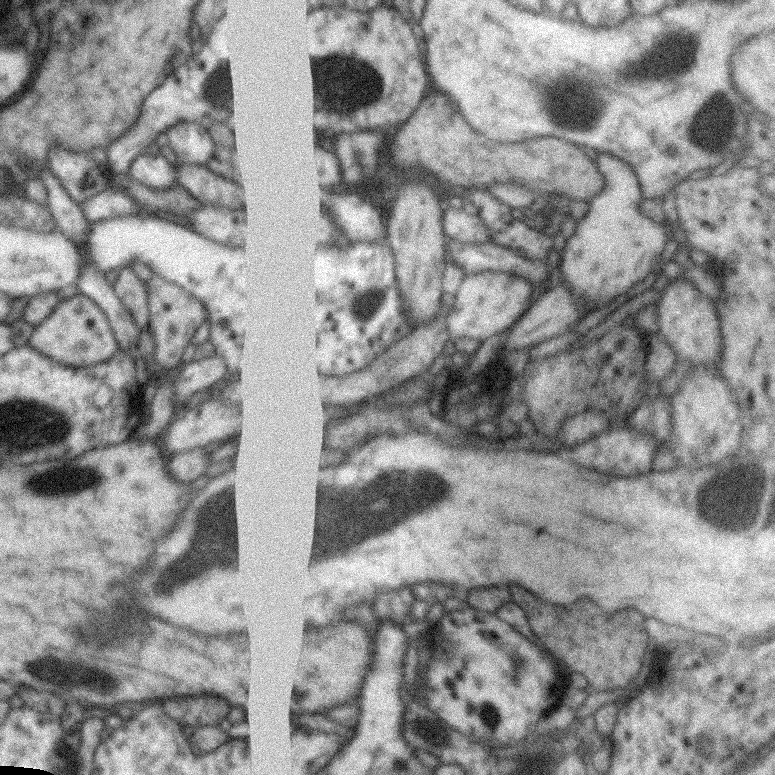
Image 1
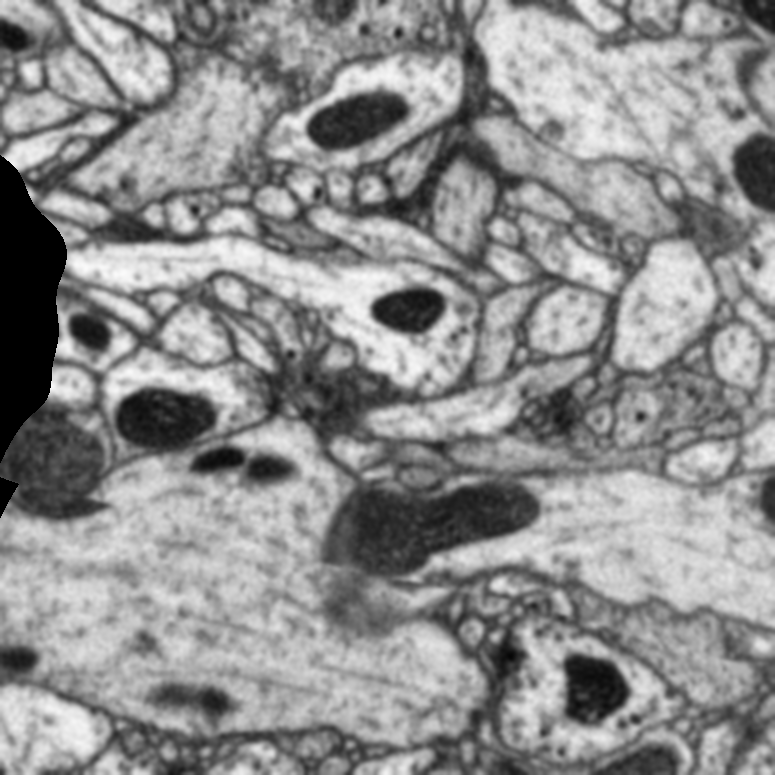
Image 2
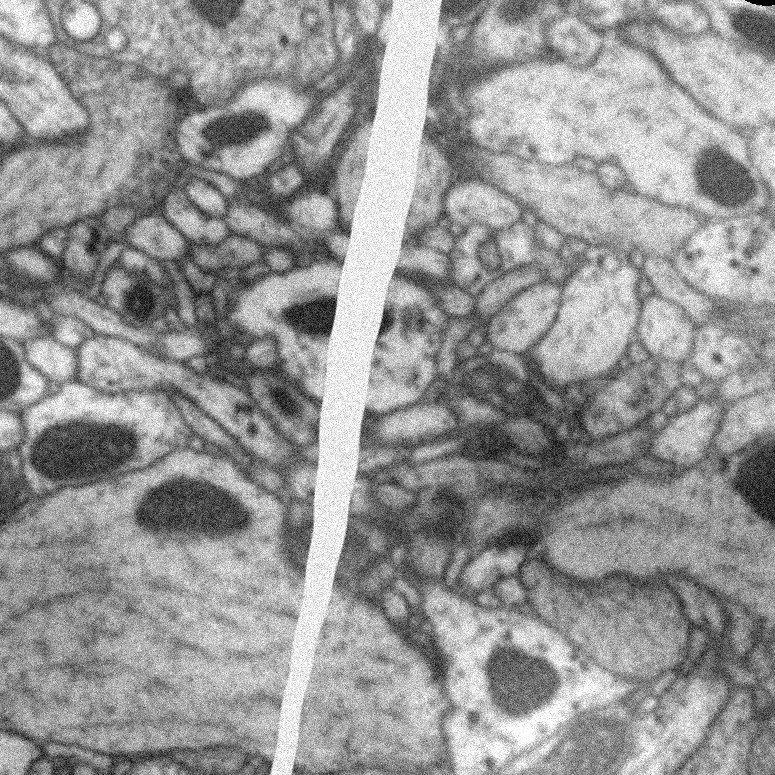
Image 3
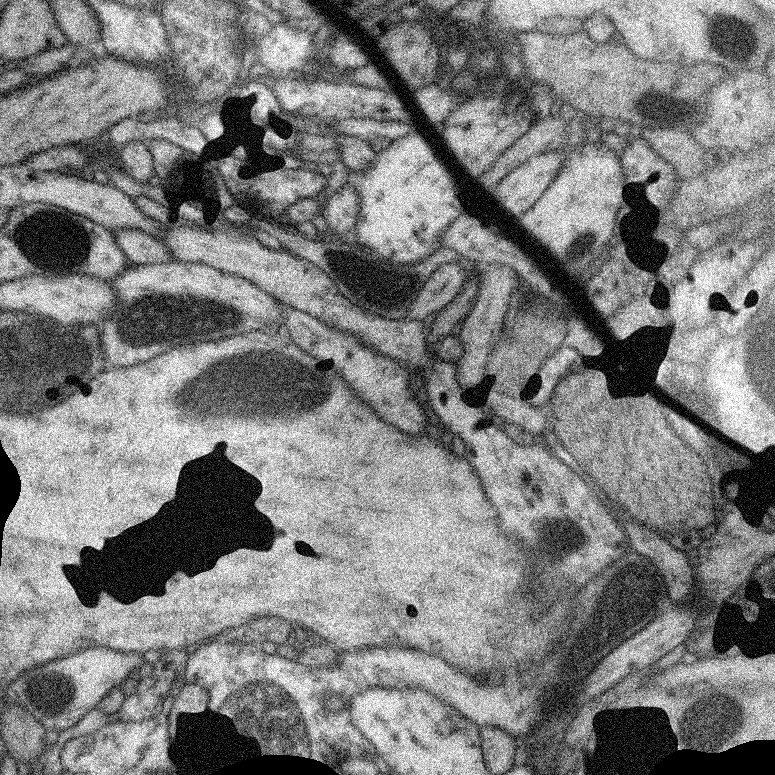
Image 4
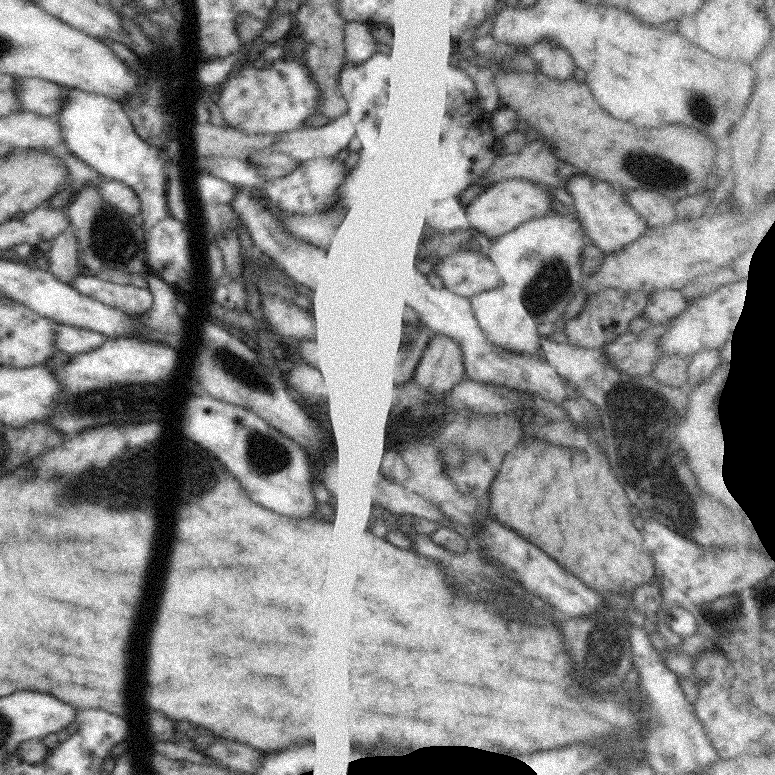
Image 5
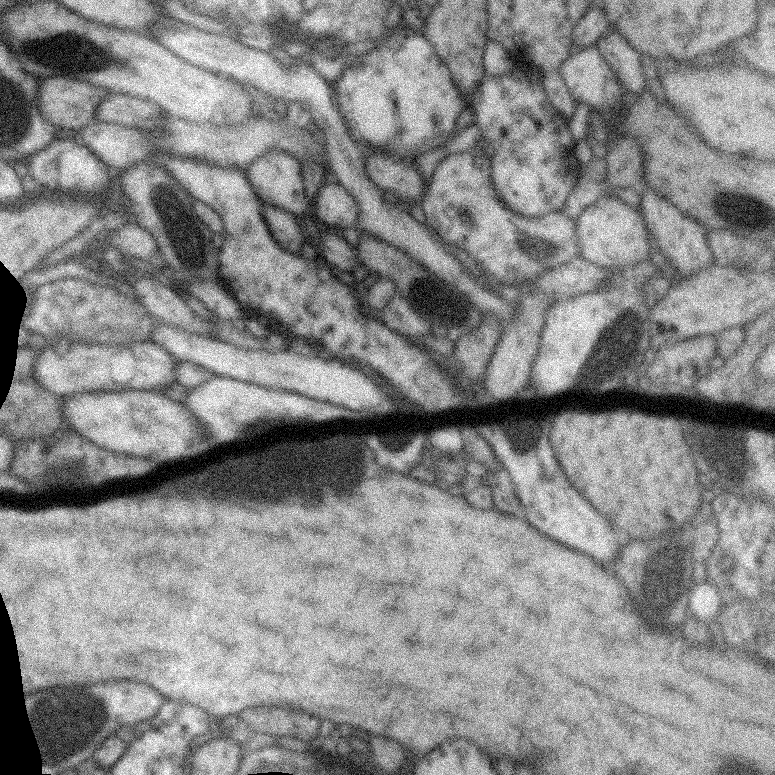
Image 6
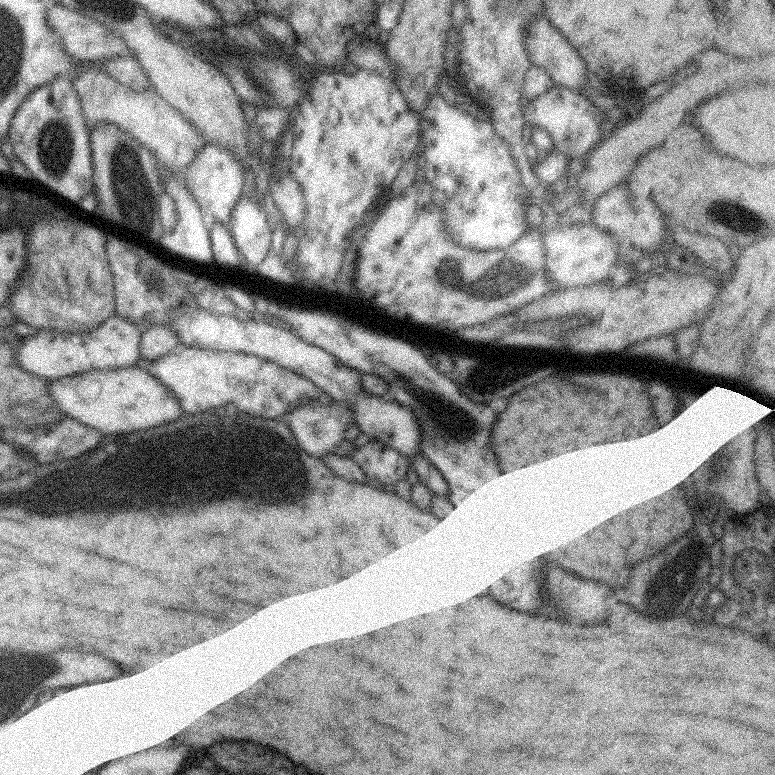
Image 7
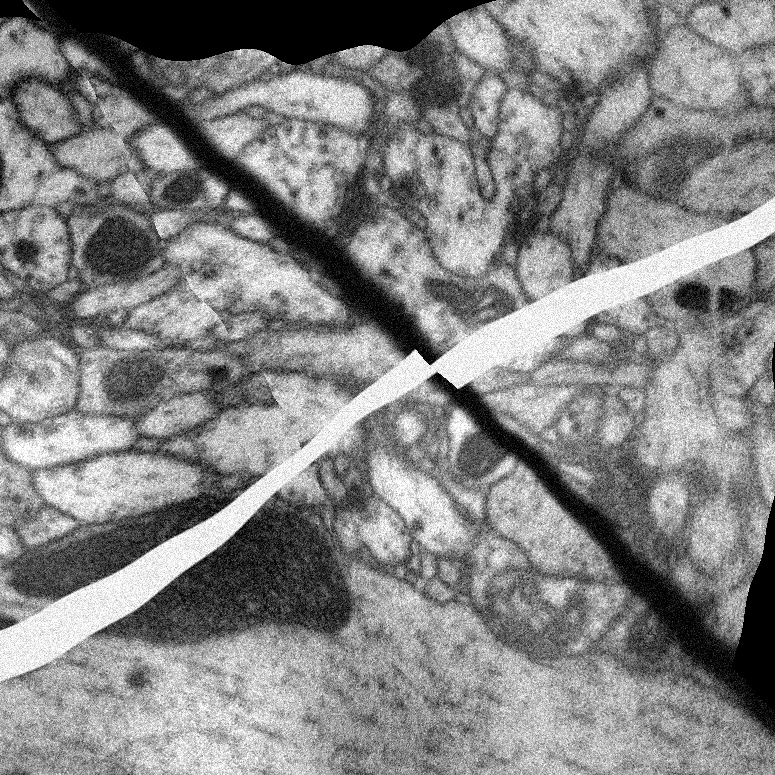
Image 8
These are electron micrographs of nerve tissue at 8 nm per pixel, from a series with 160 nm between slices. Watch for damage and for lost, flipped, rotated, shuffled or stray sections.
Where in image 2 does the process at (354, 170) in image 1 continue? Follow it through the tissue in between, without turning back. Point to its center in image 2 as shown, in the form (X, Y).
(406, 169)

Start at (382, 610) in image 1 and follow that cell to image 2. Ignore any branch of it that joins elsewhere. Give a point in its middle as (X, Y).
(488, 604)

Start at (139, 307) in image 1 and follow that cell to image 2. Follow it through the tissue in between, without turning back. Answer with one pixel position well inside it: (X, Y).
(231, 292)

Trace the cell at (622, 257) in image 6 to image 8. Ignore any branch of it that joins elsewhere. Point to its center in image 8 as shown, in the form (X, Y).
(544, 266)

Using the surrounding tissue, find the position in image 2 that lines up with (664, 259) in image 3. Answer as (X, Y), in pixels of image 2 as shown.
(737, 268)

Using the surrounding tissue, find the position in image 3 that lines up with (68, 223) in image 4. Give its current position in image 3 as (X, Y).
(7, 348)

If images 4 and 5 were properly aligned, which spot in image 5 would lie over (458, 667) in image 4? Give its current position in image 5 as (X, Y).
(413, 732)

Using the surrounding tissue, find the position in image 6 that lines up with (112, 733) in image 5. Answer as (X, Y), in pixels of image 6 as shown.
(190, 725)

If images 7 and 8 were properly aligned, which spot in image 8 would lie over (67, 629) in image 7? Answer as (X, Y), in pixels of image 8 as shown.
(87, 762)

